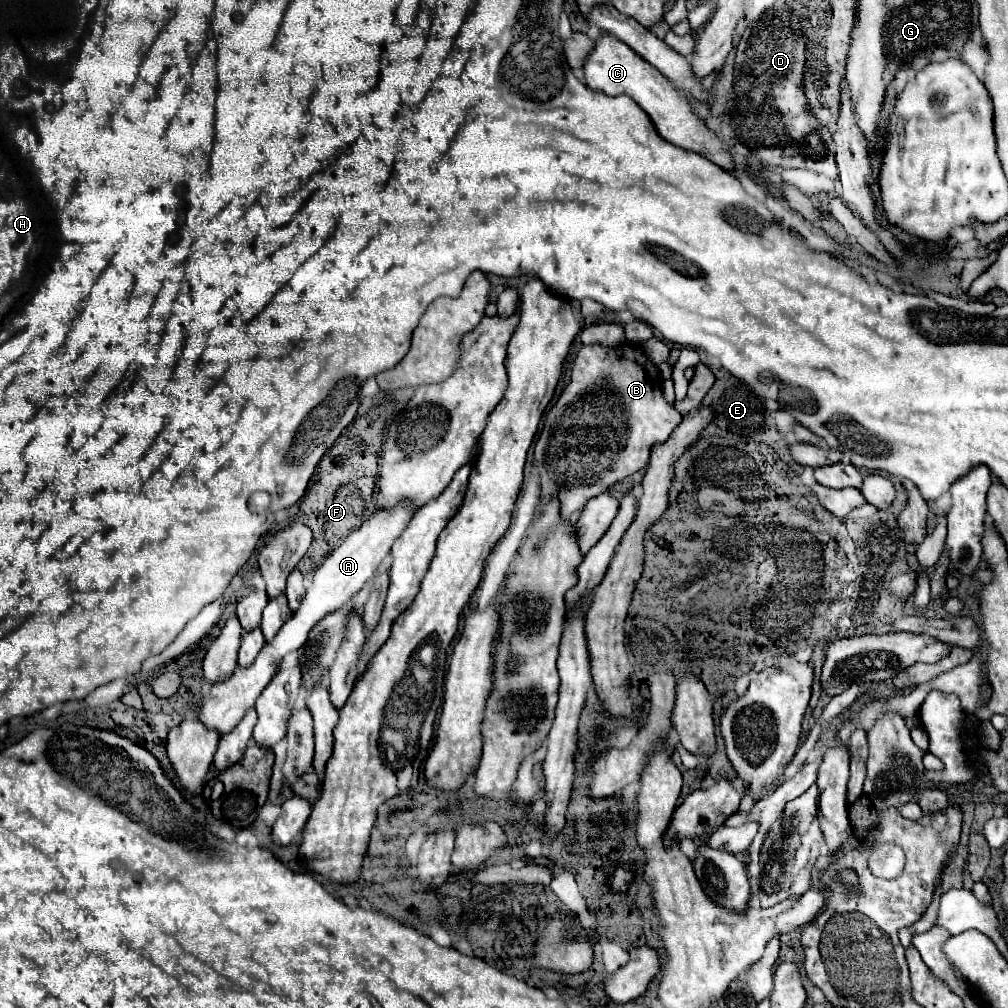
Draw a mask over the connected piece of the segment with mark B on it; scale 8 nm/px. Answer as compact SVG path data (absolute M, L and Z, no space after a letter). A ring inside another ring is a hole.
M623 342L613 348L603 344L581 346L573 362L571 380L569 384L565 384L561 396L547 412L543 430L533 448L533 466L539 472L541 490L541 502L535 514L541 512L543 504L547 506L553 498L557 498L559 514L563 516L563 520L571 520L591 498L609 492L613 484L647 466L651 446L655 442L665 442L681 420L681 414L665 402L661 382L663 380L659 376L659 368L647 358L641 344Z

